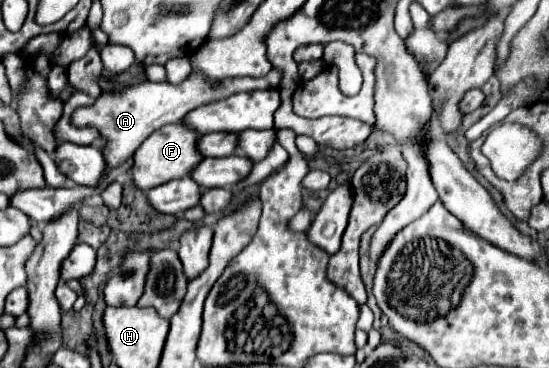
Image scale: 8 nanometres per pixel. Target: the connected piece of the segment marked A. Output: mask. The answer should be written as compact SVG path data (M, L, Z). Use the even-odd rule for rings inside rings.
M272 70L268 76L264 78L232 78L224 84L208 84L208 80L202 74L192 72L188 76L188 80L184 80L182 84L170 84L170 82L144 82L138 86L128 86L122 90L110 90L100 94L100 98L96 100L94 106L88 108L78 108L72 114L72 124L75 126L96 126L100 136L106 140L106 146L102 148L106 164L108 166L118 166L122 164L130 154L134 154L134 150L158 128L178 122L182 120L190 110L220 100L220 98L228 98L232 94L238 92L250 92L250 90L266 90L266 88L278 88L280 84L280 70Z

